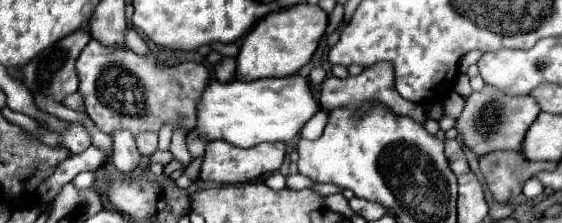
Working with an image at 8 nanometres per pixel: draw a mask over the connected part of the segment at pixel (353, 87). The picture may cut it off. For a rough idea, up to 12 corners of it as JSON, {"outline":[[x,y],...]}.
{"outline":[[391,65],[321,83],[325,113],[381,101],[393,113],[425,123],[421,105],[399,97]]}

